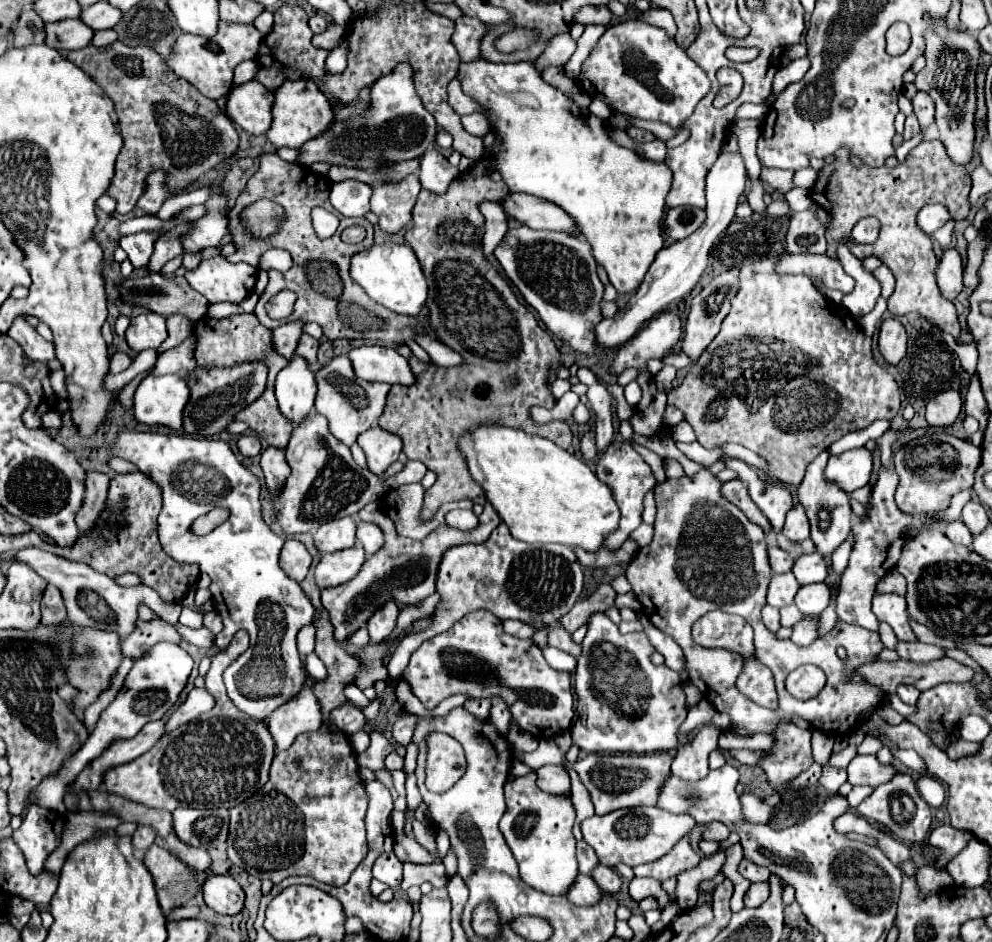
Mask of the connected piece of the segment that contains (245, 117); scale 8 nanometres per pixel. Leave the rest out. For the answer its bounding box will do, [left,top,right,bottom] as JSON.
[225,81,273,135]

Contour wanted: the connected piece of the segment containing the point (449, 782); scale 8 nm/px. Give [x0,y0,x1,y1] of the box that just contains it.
[425,733,465,793]

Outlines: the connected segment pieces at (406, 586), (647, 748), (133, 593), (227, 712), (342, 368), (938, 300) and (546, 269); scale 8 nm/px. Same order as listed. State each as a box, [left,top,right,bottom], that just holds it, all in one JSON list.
[[321,501,501,639],[571,613,687,755],[15,547,181,639],[103,631,275,811],[315,355,389,445],[811,141,971,339],[495,225,603,357]]

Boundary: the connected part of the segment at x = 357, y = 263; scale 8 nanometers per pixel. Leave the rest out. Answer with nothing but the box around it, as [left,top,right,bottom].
[349,243,427,315]

